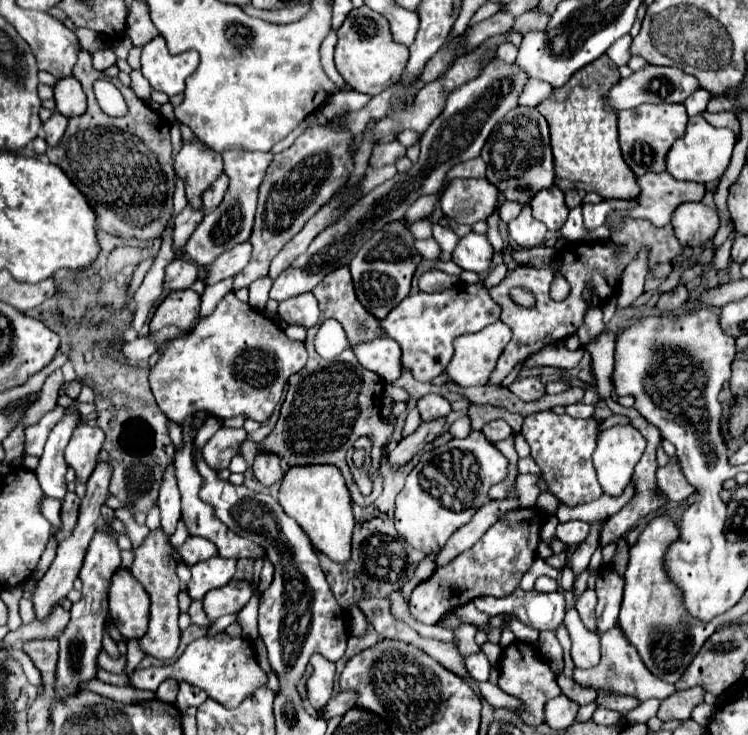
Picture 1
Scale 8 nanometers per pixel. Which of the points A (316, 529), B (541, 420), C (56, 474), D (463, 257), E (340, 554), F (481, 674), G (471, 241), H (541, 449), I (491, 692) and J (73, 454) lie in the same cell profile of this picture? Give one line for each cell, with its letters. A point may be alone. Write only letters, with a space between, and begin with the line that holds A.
A E
B H
C
D G
F
I
J

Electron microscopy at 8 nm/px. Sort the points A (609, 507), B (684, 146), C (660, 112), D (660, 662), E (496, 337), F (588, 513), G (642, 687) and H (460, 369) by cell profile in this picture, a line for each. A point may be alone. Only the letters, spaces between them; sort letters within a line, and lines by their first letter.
A F
B
C
D
E H
G

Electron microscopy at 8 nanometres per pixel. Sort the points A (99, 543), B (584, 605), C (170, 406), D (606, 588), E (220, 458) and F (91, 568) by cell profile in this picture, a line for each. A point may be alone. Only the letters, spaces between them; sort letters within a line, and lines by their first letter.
A F
B
C
D
E

